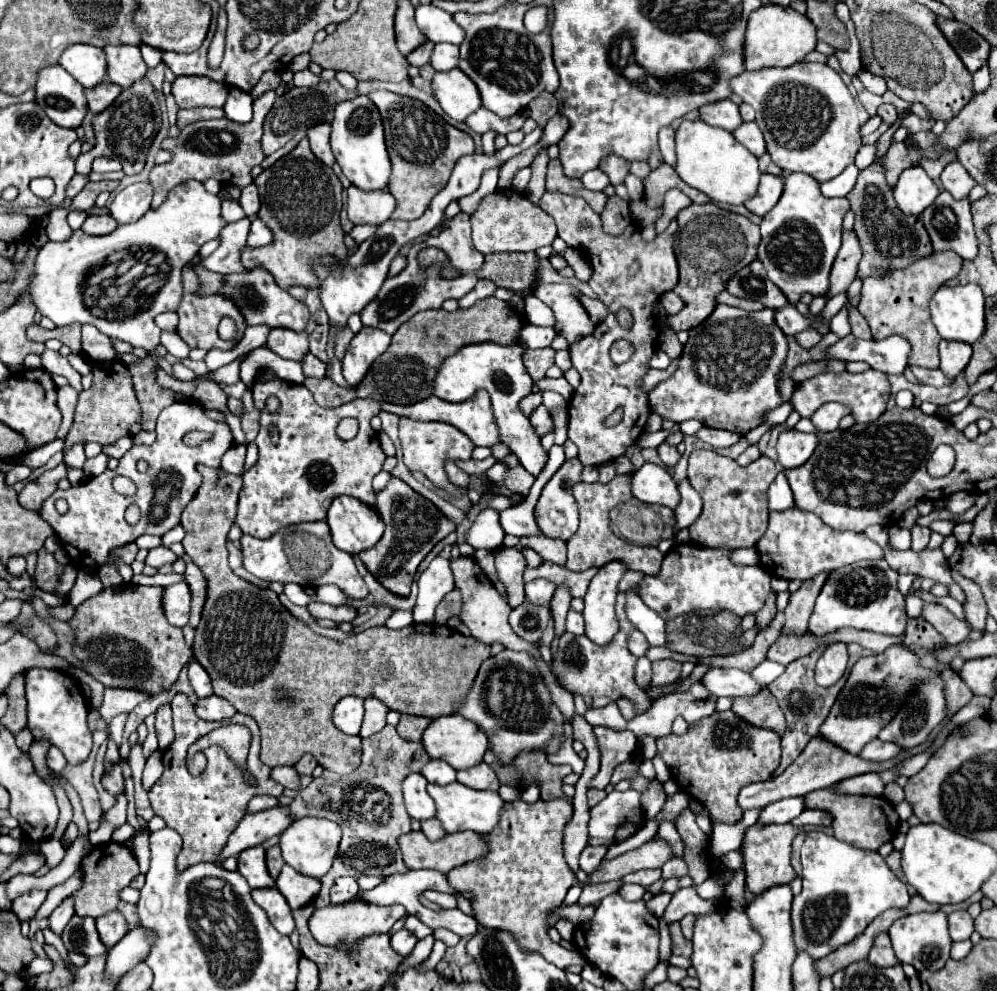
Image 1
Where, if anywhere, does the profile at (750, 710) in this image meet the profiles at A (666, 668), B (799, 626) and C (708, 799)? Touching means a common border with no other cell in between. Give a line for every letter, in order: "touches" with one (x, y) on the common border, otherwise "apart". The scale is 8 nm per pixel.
A: apart
B: apart
C: touches (754, 725)

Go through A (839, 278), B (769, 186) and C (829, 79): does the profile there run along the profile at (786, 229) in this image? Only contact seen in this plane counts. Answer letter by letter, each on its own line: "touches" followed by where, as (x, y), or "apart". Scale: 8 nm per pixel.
A: touches (832, 265)
B: touches (779, 199)
C: touches (806, 173)

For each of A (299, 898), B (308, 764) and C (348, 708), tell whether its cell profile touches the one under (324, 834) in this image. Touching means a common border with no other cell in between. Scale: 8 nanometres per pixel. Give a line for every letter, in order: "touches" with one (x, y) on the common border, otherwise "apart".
A: touches (300, 872)
B: apart
C: apart

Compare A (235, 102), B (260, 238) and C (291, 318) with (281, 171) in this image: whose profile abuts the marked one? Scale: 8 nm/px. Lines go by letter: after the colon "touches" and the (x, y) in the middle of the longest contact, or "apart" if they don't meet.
A: apart
B: touches (268, 229)
C: touches (272, 277)

